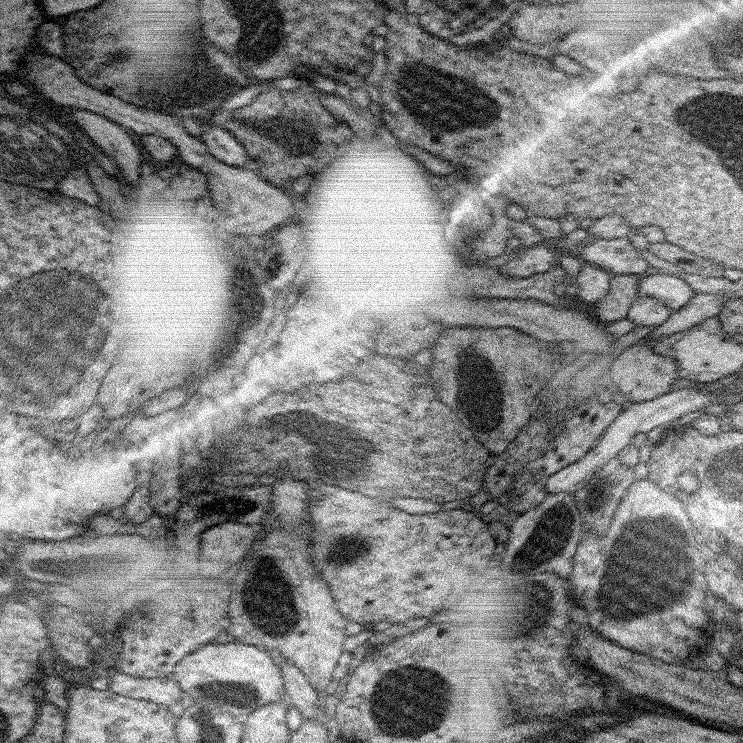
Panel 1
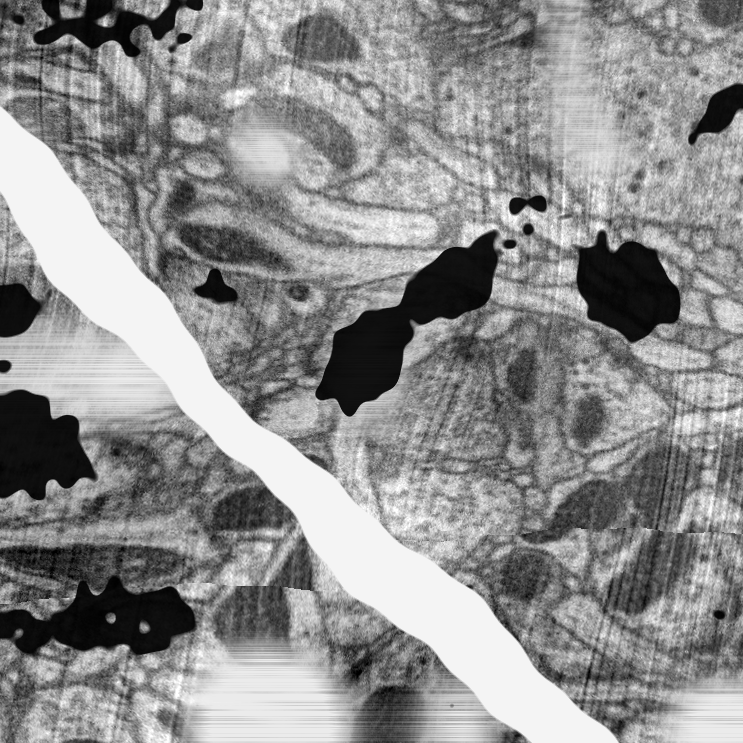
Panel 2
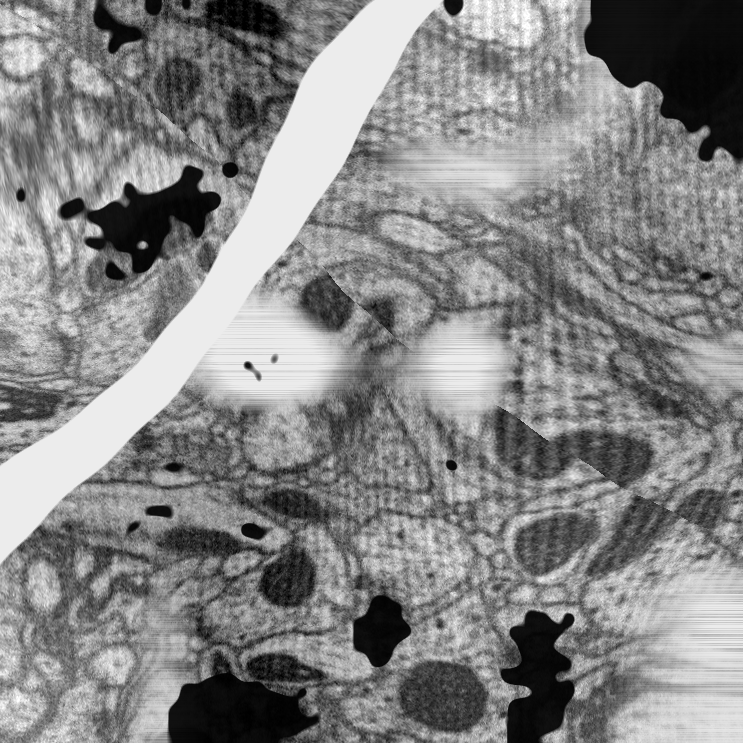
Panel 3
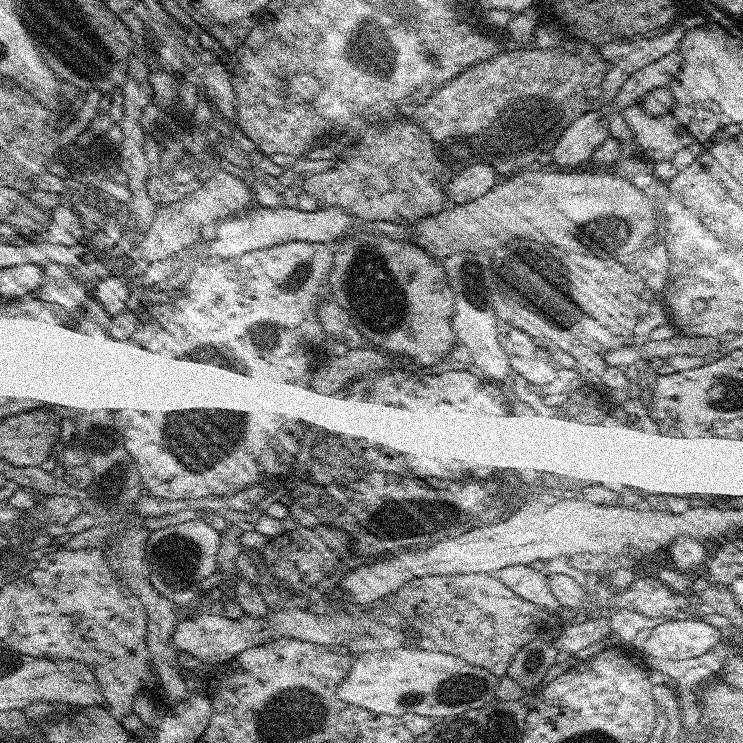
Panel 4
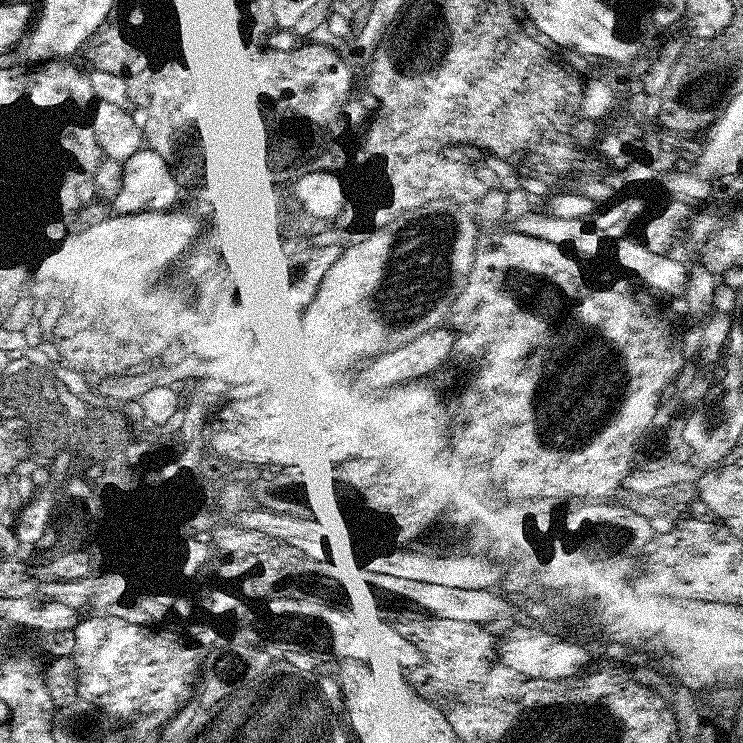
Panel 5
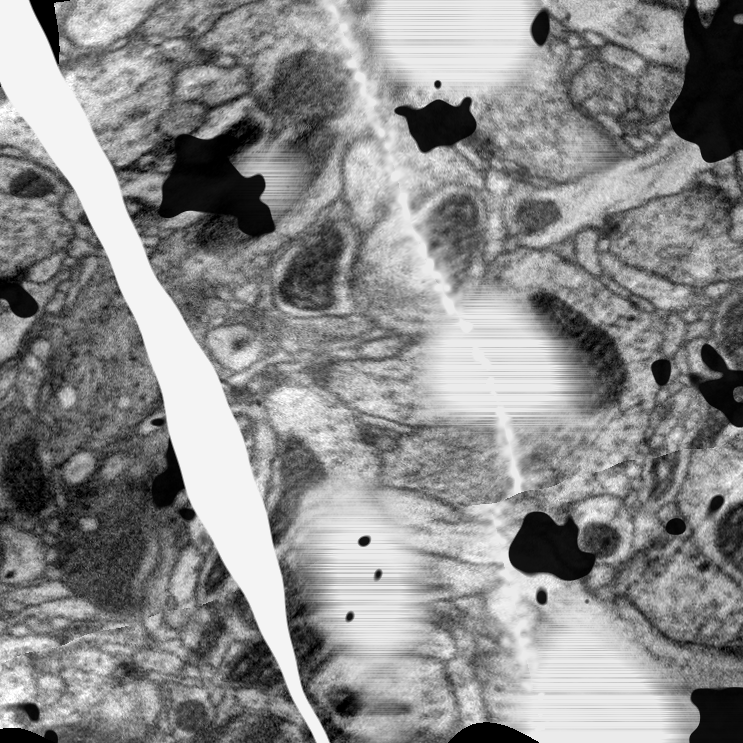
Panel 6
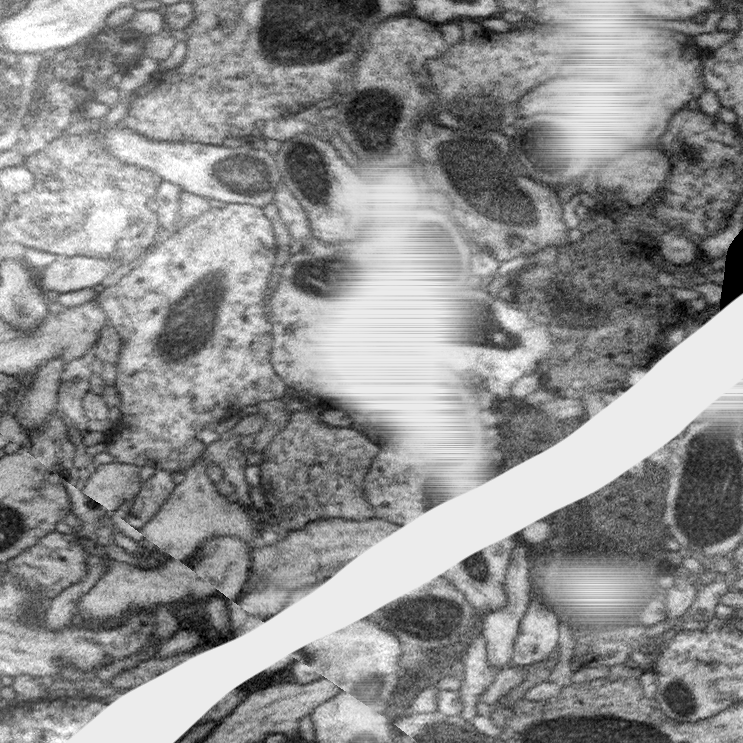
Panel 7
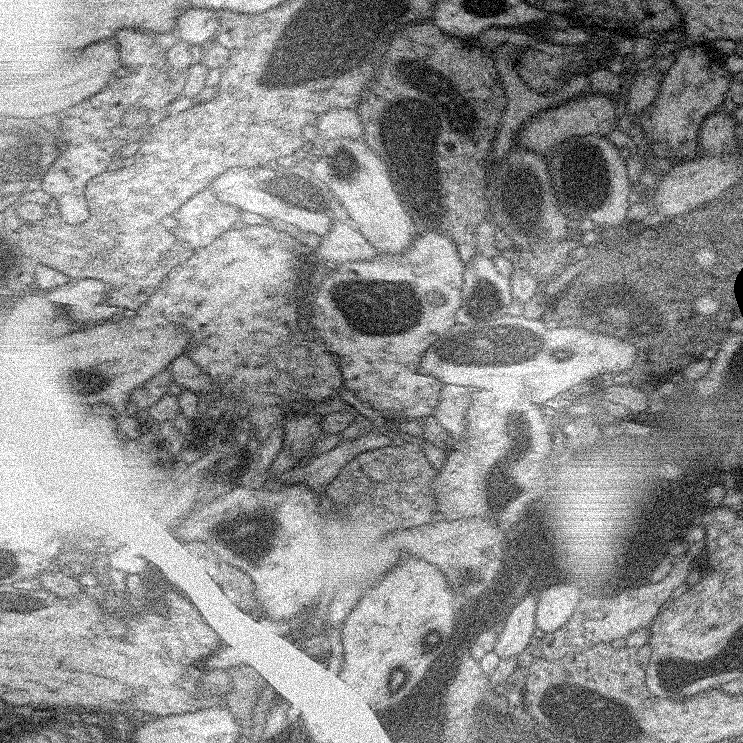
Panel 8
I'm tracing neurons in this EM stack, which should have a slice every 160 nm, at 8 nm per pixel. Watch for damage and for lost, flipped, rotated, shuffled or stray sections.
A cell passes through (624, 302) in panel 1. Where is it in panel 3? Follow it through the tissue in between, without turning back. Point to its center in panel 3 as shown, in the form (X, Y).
(643, 507)

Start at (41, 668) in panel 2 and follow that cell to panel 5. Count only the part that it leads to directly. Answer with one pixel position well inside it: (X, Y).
(33, 613)

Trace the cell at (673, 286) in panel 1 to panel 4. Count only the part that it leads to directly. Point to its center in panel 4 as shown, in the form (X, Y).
(19, 281)

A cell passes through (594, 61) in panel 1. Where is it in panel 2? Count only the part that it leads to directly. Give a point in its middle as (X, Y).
(641, 0)

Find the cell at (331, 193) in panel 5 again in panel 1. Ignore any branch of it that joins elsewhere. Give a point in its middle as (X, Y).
(223, 146)

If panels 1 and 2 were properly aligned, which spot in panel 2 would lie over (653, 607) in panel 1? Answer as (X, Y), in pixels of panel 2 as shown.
(666, 598)

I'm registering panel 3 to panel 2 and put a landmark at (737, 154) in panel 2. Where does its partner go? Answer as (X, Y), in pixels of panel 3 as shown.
(732, 227)

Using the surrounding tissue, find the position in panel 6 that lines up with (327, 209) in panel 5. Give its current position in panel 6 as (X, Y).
(355, 174)

